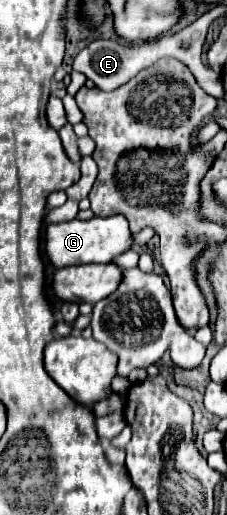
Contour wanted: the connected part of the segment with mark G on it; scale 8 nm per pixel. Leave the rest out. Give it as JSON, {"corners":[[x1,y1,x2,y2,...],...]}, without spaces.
{"corners":[[114,214,108,218,94,216,92,220,70,220,62,224,46,226,46,256,48,262,56,268,88,264,88,262,110,262,116,256,124,254,134,246,134,238,130,226,122,214]]}

